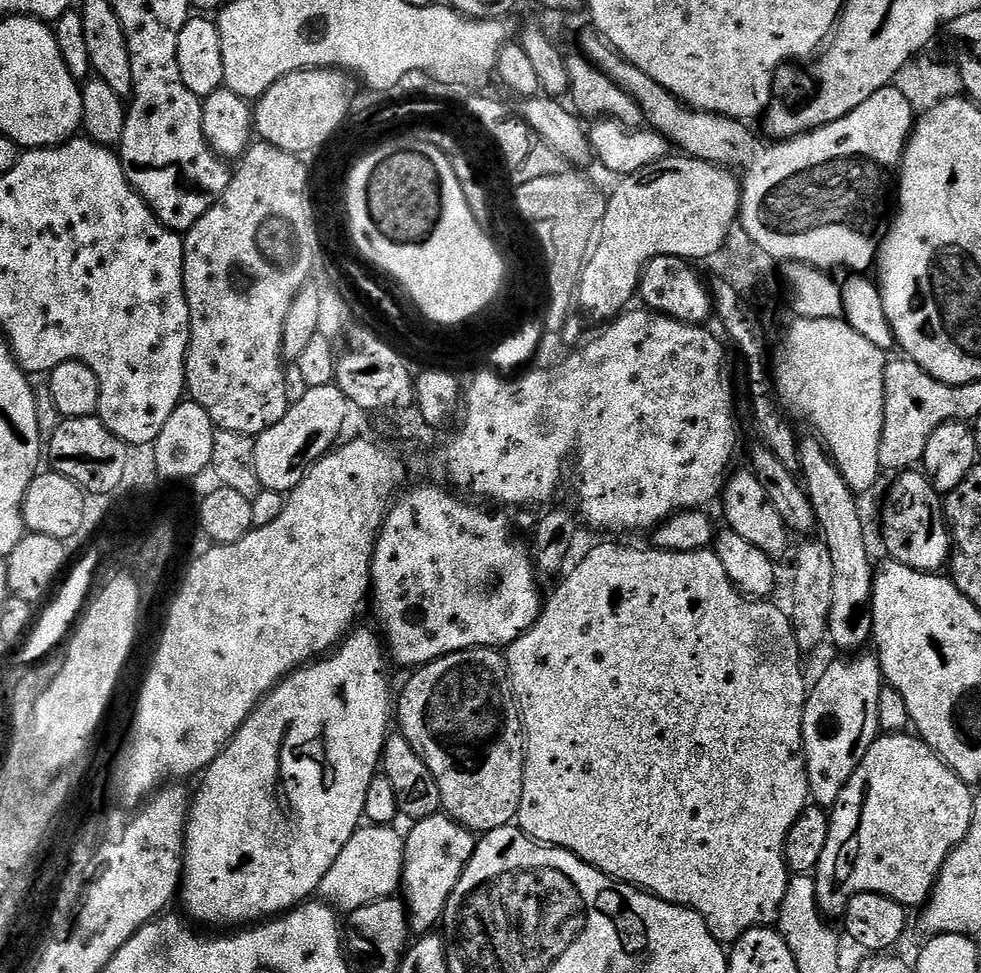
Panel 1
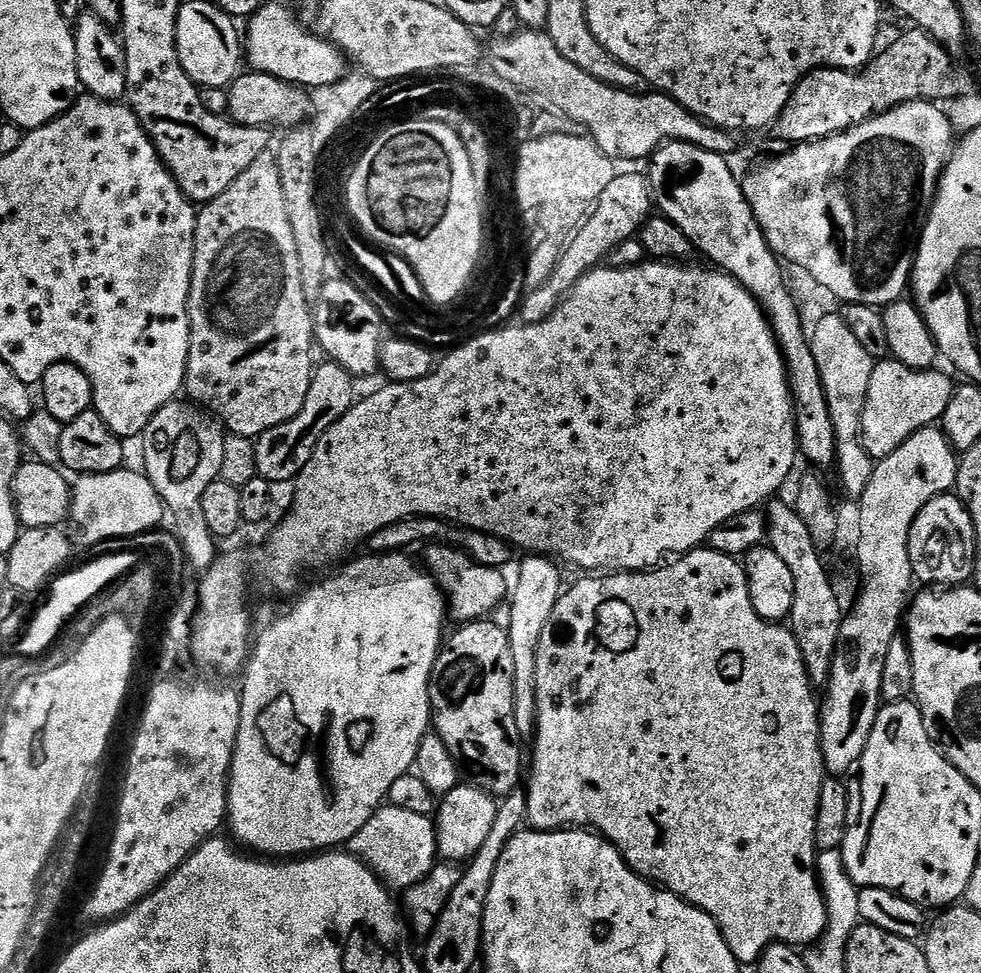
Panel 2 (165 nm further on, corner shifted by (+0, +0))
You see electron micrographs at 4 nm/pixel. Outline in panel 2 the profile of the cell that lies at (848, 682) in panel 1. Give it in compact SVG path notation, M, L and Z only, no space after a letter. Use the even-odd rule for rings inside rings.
M936 426L923 428L908 438L902 446L898 446L898 450L894 450L894 454L890 454L886 459L879 461L873 467L870 474L870 482L866 486L864 493L858 497L858 504L860 504L860 537L856 540L856 564L860 567L860 580L864 585L860 588L860 594L858 590L858 595L855 597L850 611L845 615L844 620L840 624L838 646L832 659L832 673L829 674L826 685L828 693L822 696L822 707L820 708L820 749L824 755L824 767L833 777L843 777L845 775L843 772L848 772L851 768L853 771L859 765L862 754L866 750L866 742L870 742L870 730L874 730L874 722L878 718L882 707L880 695L882 694L882 670L886 666L886 654L890 654L890 642L894 642L894 638L901 635L902 621L905 619L910 607L910 597L913 595L912 584L914 585L914 577L912 567L910 566L910 550L908 549L910 526L914 526L914 518L918 518L918 514L922 510L922 506L926 506L926 502L930 502L939 496L949 495L955 489L957 463L958 453L953 448L952 443L945 438L943 431Z

